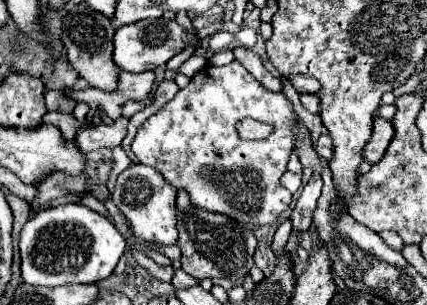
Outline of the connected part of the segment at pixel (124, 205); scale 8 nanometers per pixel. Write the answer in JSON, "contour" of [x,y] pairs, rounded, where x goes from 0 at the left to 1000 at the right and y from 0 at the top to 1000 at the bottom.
{"contour":[[[309,538],[300,544],[272,597],[272,623],[262,636],[262,662],[286,689],[295,708],[309,761],[351,800],[375,800],[375,807],[403,807],[417,787],[417,754],[412,754],[412,623],[365,564],[351,557],[347,544],[333,538]]]}

